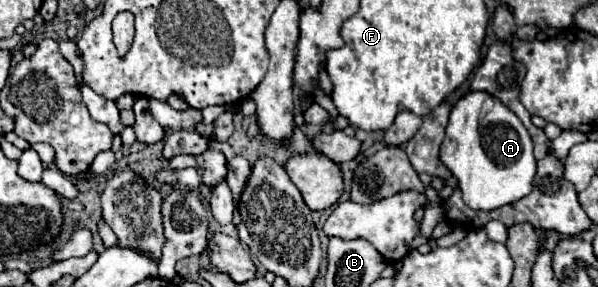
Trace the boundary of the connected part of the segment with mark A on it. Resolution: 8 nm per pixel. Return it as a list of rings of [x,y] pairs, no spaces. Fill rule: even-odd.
[[[481,90],[463,94],[451,108],[443,148],[449,142],[455,142],[457,150],[451,156],[445,156],[445,150],[441,150],[441,162],[459,180],[463,200],[469,208],[495,210],[521,200],[531,192],[537,168],[531,136],[521,120],[507,106],[503,106],[497,96]]]

